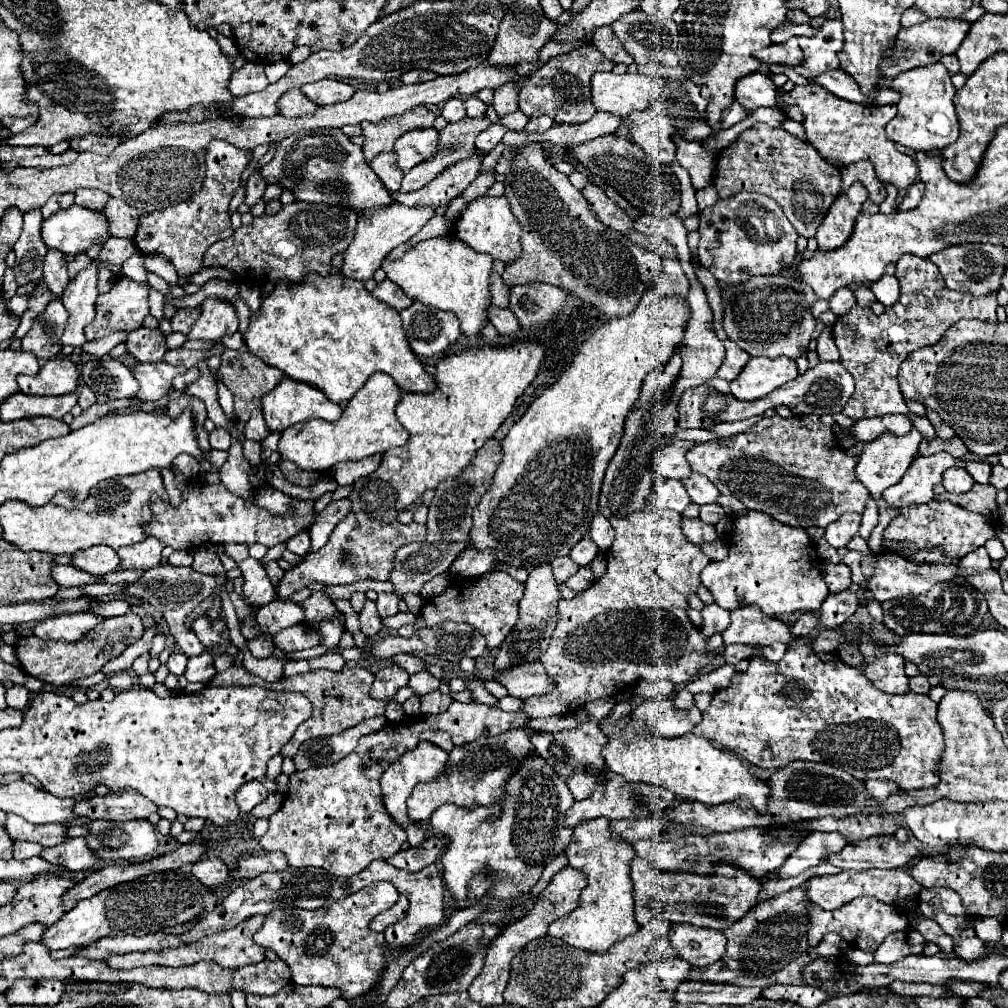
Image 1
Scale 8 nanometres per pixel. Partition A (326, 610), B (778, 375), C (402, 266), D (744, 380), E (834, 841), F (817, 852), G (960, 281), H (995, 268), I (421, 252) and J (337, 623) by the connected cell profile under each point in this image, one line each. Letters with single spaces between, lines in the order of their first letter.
A
B D
C I
E F
G H
J

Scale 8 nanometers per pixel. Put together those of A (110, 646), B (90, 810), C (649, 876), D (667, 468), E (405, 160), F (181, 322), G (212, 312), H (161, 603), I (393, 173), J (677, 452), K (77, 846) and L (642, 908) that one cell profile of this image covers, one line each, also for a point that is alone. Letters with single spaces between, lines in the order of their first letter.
A
B
C L
D J
E
F
G
H
I
K

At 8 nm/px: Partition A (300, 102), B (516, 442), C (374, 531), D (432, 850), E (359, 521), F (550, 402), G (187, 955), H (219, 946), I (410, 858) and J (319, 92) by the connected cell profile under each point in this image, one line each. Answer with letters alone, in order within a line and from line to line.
A
B F
C E
D I
G H
J

